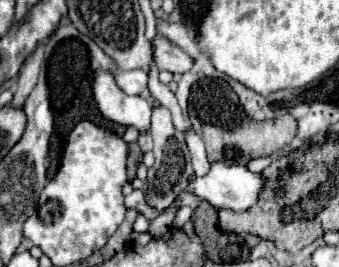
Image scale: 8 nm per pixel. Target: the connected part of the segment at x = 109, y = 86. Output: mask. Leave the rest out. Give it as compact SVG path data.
M96 70L92 74L92 96L106 120L122 126L136 126L140 132L150 128L152 106L140 96L122 92L110 70Z

